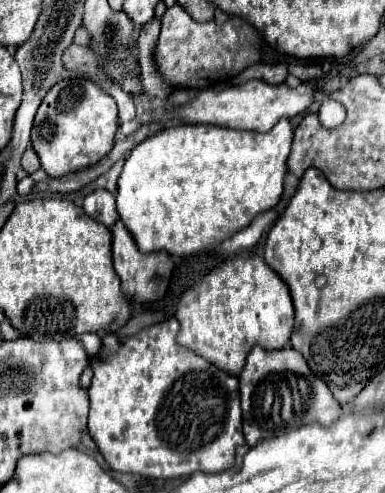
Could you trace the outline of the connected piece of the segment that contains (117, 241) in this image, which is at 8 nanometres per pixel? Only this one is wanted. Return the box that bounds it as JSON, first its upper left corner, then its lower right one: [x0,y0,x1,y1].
[112,222,172,304]

